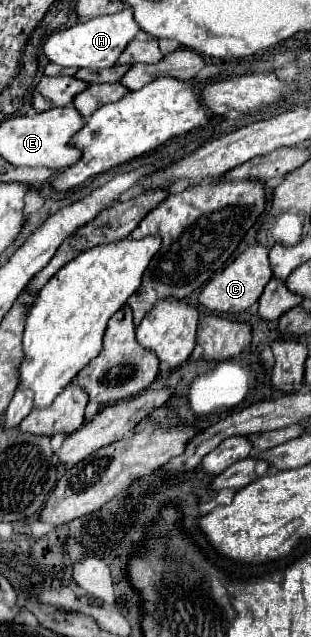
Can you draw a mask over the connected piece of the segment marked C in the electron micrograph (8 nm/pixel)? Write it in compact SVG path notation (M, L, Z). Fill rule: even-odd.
M253 244L243 254L239 254L235 262L229 264L221 274L217 274L207 282L207 286L199 296L199 304L205 306L209 312L217 312L223 316L237 316L239 312L247 310L261 298L263 288L271 278L273 276L271 276L271 264L269 264L269 248L263 244Z

